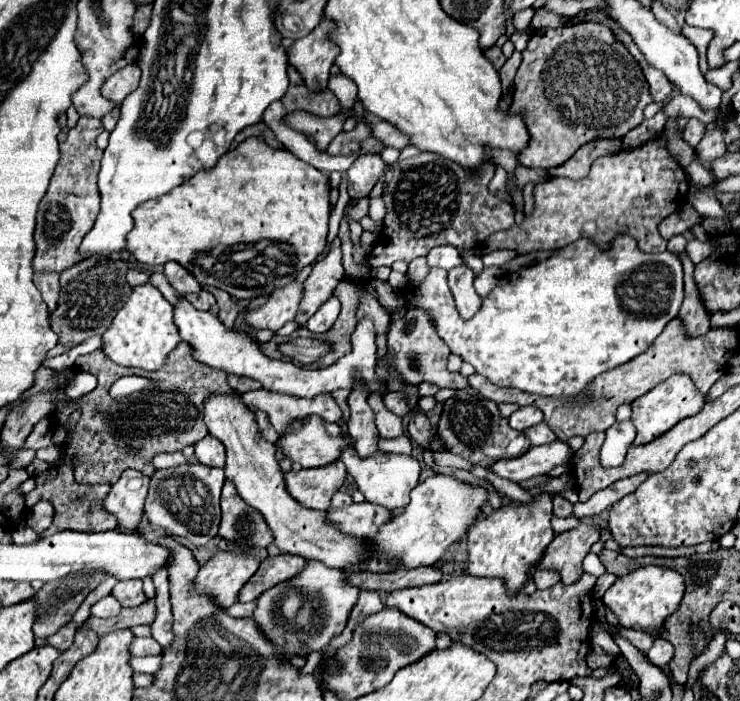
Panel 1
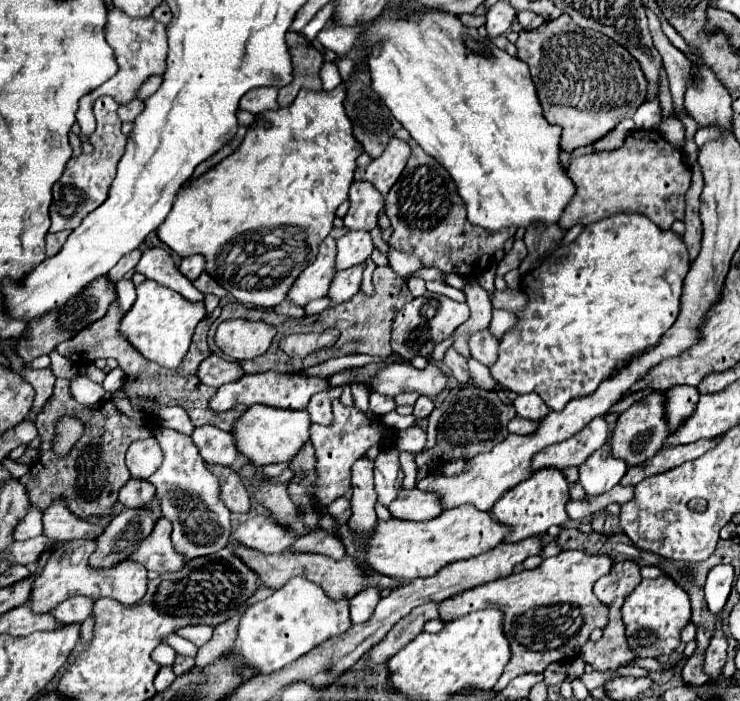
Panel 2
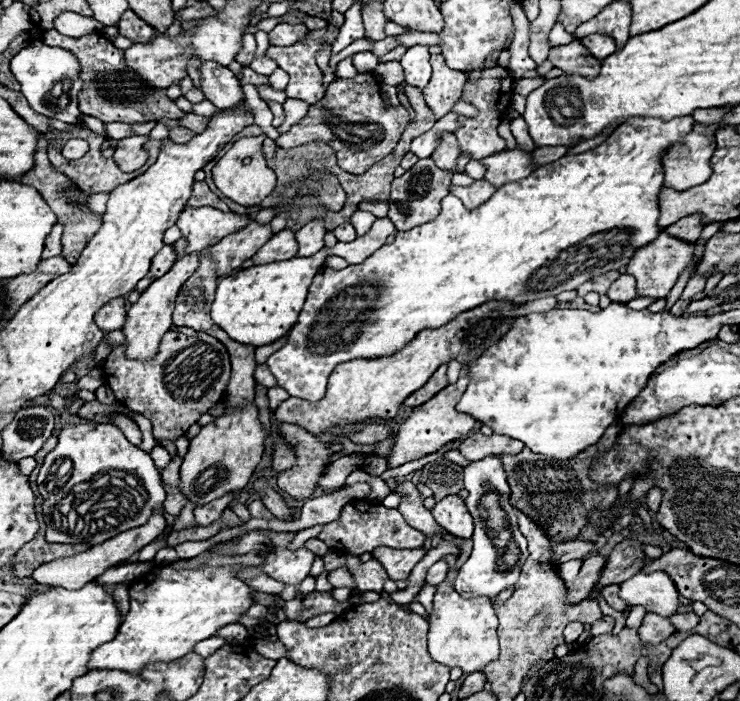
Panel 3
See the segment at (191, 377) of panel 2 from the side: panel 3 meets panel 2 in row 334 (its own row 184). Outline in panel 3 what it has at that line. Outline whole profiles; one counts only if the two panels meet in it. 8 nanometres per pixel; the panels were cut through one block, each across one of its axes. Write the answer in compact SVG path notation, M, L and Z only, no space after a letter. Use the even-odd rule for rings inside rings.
M72 124L72 132L58 132L58 130L54 130L54 134L62 136L62 144L66 144L68 138L72 138L72 136L74 136L74 138L84 138L84 140L90 142L88 154L82 156L80 160L64 160L62 154L60 154L60 150L48 148L48 156L50 156L52 166L56 166L56 170L60 170L60 172L66 174L68 178L72 178L72 182L76 182L76 186L80 186L80 190L84 190L84 194L110 194L116 186L120 186L120 184L124 184L124 182L130 182L130 180L132 180L132 176L130 176L130 174L124 174L124 172L114 164L112 158L106 158L106 160L100 158L100 144L104 142L104 136L94 134L92 130L88 130L88 128L82 126L82 124ZM200 182L200 190L194 190L192 194L194 196L192 196L192 200L188 200L188 206L216 206L216 208L220 208L224 212L230 210L214 192L210 192L206 182Z

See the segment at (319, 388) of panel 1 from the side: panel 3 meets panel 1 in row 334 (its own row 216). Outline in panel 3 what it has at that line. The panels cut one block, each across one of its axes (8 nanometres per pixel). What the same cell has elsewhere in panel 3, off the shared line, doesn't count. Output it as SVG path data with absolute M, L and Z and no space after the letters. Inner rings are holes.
M202 206L186 208L178 218L176 226L182 230L182 236L188 242L184 254L190 254L214 246L226 234L232 234L236 230L242 230L242 226L248 226L248 222L252 220L246 214L222 212L212 206ZM356 210L356 214L352 214L352 224L354 224L354 228L356 228L358 236L366 234L366 232L370 230L370 226L374 224L374 220L376 220L376 218L374 218L372 214L362 212L362 210Z

